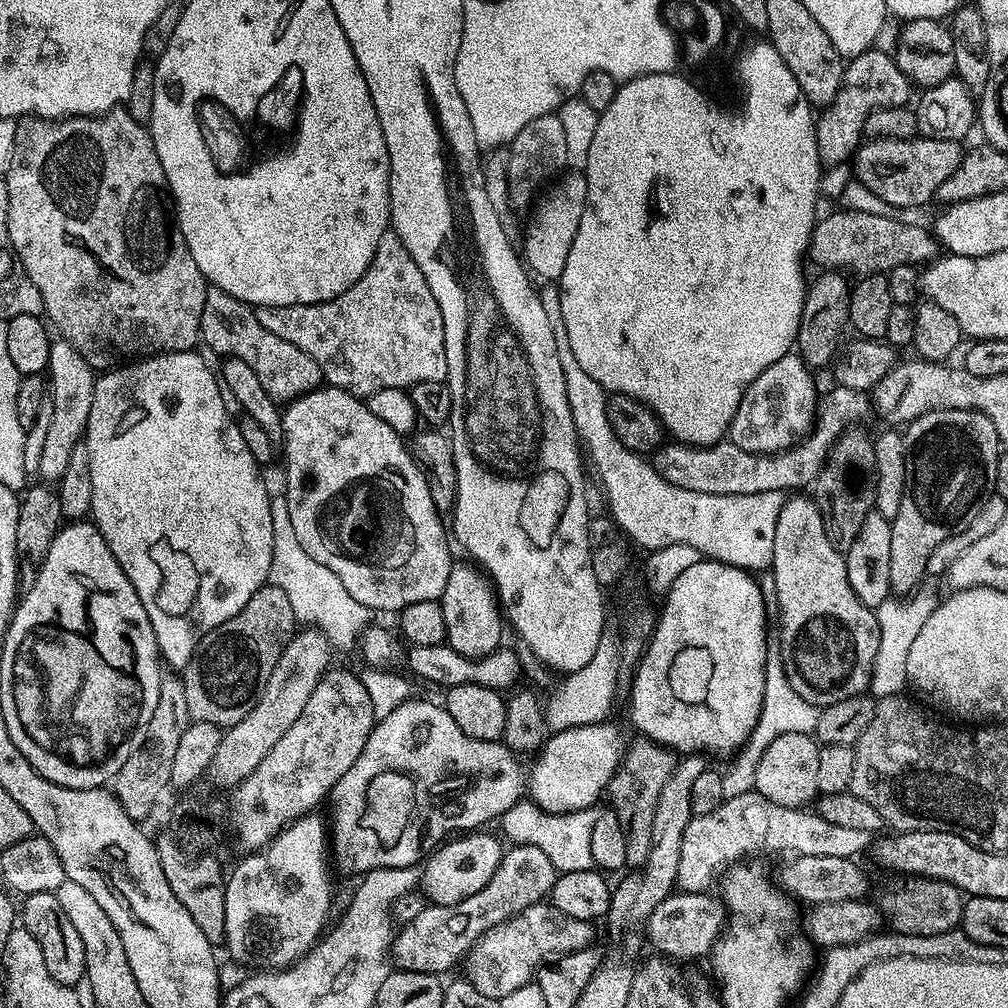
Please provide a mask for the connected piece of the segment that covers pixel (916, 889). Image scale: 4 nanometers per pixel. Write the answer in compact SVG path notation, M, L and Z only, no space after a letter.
M904 878L901 884L892 884L880 896L878 907L883 923L893 933L902 935L946 934L960 928L960 919L966 899L965 893L950 882Z

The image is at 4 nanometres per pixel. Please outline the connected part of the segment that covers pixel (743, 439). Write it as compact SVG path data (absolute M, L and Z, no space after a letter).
M799 354L783 356L766 366L748 387L742 402L738 402L738 410L728 428L731 443L754 454L785 452L797 444L812 429L812 421L816 418L818 391L812 376L815 376L813 369Z

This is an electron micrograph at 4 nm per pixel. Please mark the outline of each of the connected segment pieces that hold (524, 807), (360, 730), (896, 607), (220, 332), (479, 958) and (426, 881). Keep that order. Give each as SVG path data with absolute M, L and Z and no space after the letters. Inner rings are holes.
M521 799L498 821L499 831L512 839L513 845L525 844L538 846L550 862L554 862L557 873L573 872L574 870L593 870L592 855L590 854L590 838L594 835L594 822L598 822L600 812L595 807L583 808L580 812L544 812L531 799Z
M333 667L325 672L324 677L314 686L314 694L310 694L310 702L306 702L298 722L274 742L270 754L258 762L258 770L250 774L230 792L230 828L240 832L240 844L249 853L265 848L279 832L298 818L315 813L320 803L327 801L332 795L332 787L358 762L358 754L366 746L378 719L374 706L370 702L370 694L366 690L363 679L359 675L347 672L344 668Z
M928 576L917 585L909 598L891 596L874 610L876 624L879 626L877 636L879 644L878 650L875 652L875 660L872 663L872 680L869 684L869 691L873 697L884 699L887 696L901 695L907 689L907 655L910 654L911 643L915 641L915 637L922 630L923 623L930 618L940 604L942 599L940 584L942 588L939 577Z
M212 286L206 294L206 302L202 306L202 318L200 319L200 334L202 344L205 344L212 352L217 352L220 358L233 356L250 366L254 374L258 374L258 382L262 382L262 390L270 394L270 398L277 402L291 402L297 400L299 396L304 396L308 392L313 392L315 388L321 387L322 377L318 362L310 358L294 342L286 342L286 338L278 338L278 334L270 334L262 322L258 322L253 305L245 304L244 301L226 294L226 290Z
M551 903L530 906L522 914L494 926L472 947L466 957L467 979L487 996L499 998L510 994L529 983L545 962L589 947L593 943L592 928L589 921L570 918L570 914L562 914Z
M472 830L459 838L449 839L431 853L422 868L422 891L427 899L434 904L453 904L462 902L462 898L470 898L470 894L478 894L478 890L482 890L482 886L486 886L486 882L494 878L494 870L498 870L505 854L505 849L500 848L501 837L496 836L491 836L488 830Z

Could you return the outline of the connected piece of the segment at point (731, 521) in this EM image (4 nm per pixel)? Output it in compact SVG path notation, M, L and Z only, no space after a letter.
M555 325L554 342L558 350L558 362L562 362L562 370L566 378L566 398L570 402L570 410L574 418L576 435L586 453L587 463L596 471L600 479L600 488L604 491L604 500L608 503L607 515L622 529L633 545L636 544L648 552L657 552L662 546L678 546L689 544L698 550L701 557L717 560L735 568L745 570L771 569L774 554L774 526L778 526L778 514L782 510L785 493L766 490L766 494L698 494L698 490L682 490L682 486L674 486L674 482L666 482L658 470L641 453L632 452L622 442L618 442L618 434L614 434L614 426L610 426L608 417L609 393L574 358L574 350L570 350L570 337L566 334L566 326Z

